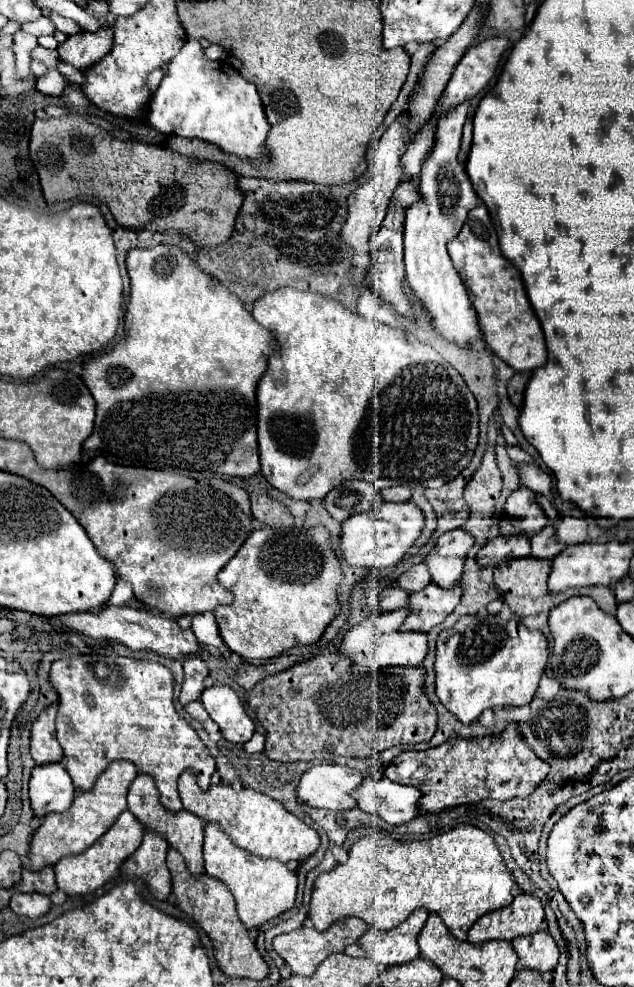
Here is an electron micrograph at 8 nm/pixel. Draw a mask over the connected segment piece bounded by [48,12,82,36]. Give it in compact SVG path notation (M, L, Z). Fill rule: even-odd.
M48 14L48 18L54 22L54 26L60 30L60 32L64 32L66 36L72 36L72 34L78 34L78 32L82 32L82 28L74 22L74 20L70 20L70 18L64 18L64 16L58 16L58 14Z

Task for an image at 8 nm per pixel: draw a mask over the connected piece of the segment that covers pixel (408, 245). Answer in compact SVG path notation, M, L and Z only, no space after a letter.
M470 100L468 104L460 104L460 108L452 108L452 112L448 112L448 116L444 116L444 120L440 120L440 124L436 124L436 144L432 148L432 152L428 154L428 160L424 160L422 164L422 172L420 172L420 182L418 182L418 192L420 192L420 200L414 202L410 208L406 208L406 220L404 220L404 262L406 262L406 280L414 292L414 296L424 304L424 308L430 312L434 328L438 330L440 336L444 336L450 342L456 344L468 344L468 340L472 338L482 338L480 334L480 326L476 320L476 312L468 300L466 288L458 276L458 272L452 266L452 260L448 256L446 244L452 240L452 236L456 236L468 216L468 212L472 208L478 206L478 196L472 188L472 182L468 180L468 172L464 162L460 162L458 154L460 154L460 140L462 140L462 126L466 120L466 112L468 112Z

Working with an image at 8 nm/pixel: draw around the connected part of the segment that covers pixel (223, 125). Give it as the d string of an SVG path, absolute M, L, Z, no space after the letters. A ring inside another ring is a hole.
M186 40L182 50L166 66L164 78L150 102L148 120L166 136L176 134L184 138L200 138L216 144L228 154L252 162L266 160L266 136L270 124L256 88L232 66L222 64L222 68L218 68L216 62L206 60L204 50L196 40Z

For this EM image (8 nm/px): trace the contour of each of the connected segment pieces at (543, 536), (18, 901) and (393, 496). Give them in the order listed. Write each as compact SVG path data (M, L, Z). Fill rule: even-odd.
M548 526L540 534L536 534L536 536L530 538L530 546L532 546L530 556L532 558L544 558L544 560L552 560L558 552L564 550L564 544L560 544L556 540L554 530L548 528Z
M38 892L14 894L10 900L10 908L14 910L14 914L28 916L28 918L40 918L48 914L48 910L52 908L52 900L50 896L44 896Z
M392 486L392 488L380 490L380 494L386 502L408 502L412 496L412 490L406 486Z

